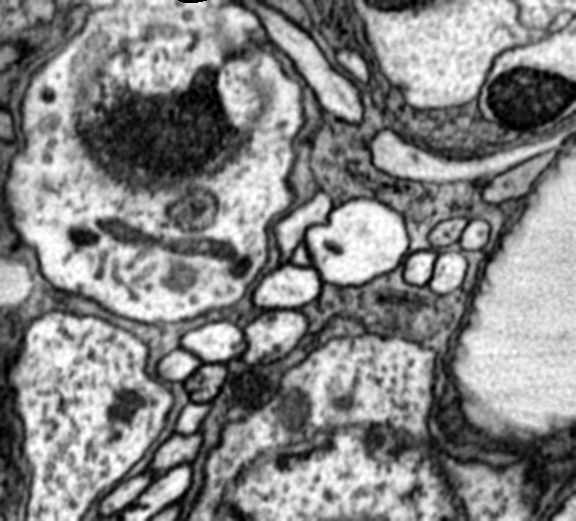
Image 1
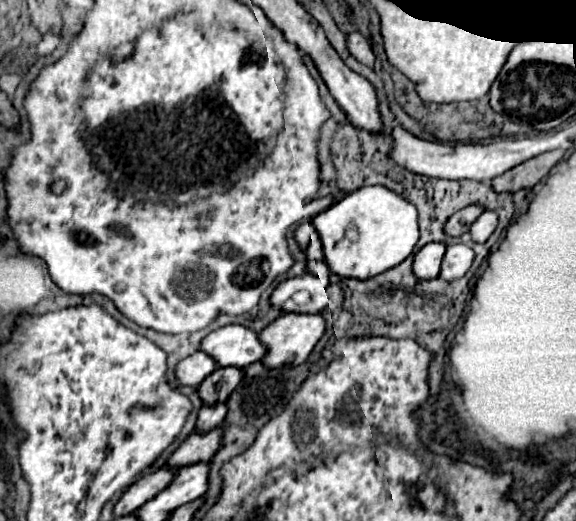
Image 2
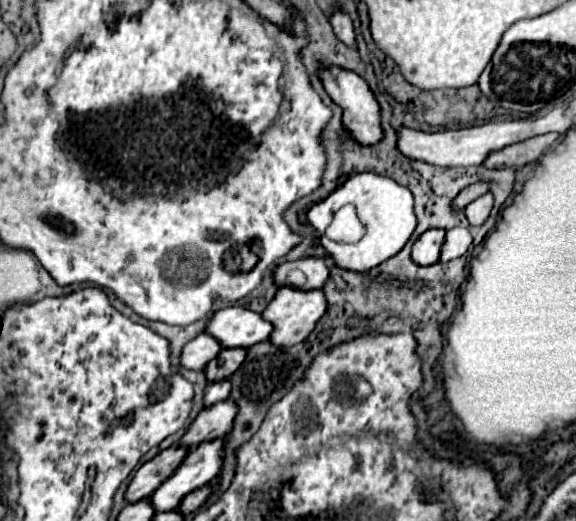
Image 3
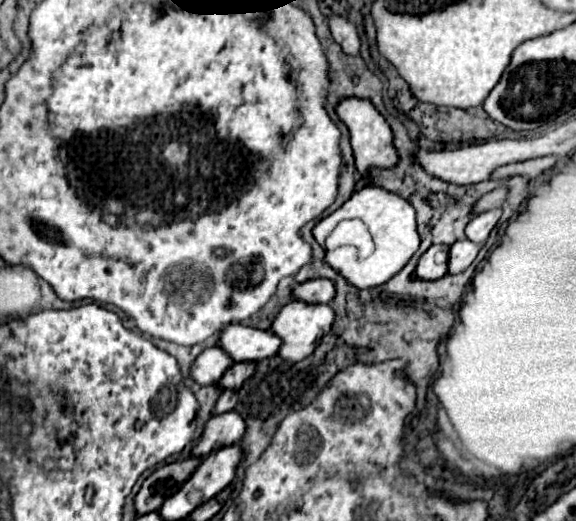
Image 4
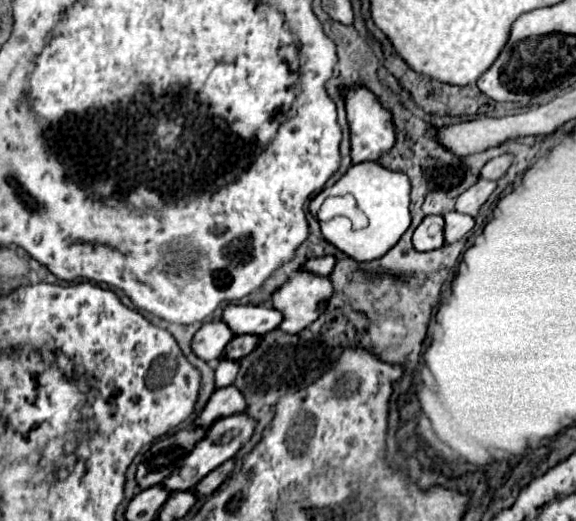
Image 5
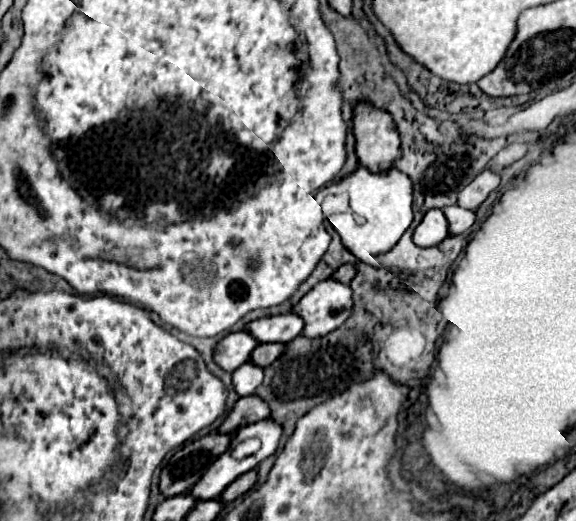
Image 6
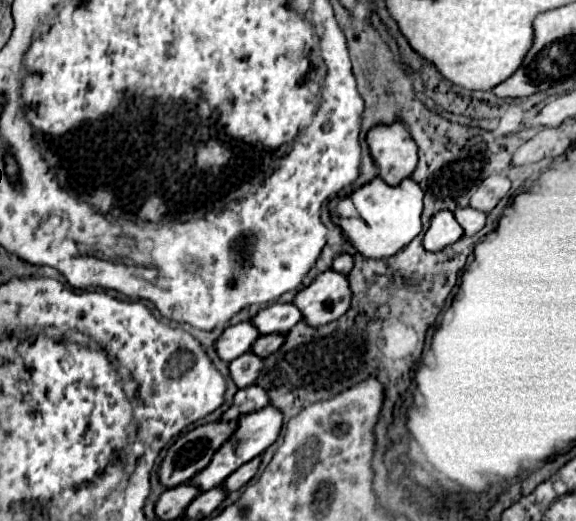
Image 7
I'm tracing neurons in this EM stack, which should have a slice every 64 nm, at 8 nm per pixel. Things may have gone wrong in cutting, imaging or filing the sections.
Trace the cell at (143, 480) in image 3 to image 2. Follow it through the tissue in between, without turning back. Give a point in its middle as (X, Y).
(147, 488)

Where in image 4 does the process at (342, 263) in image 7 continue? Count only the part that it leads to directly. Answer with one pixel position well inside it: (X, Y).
(320, 290)

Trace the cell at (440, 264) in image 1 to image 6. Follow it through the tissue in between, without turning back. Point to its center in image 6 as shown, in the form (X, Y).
(460, 219)

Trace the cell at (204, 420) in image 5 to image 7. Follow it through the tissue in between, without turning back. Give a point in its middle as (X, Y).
(253, 399)

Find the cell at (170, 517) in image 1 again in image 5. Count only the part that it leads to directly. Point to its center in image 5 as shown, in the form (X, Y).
(212, 482)

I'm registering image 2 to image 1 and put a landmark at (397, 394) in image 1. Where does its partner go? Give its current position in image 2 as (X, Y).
(400, 389)

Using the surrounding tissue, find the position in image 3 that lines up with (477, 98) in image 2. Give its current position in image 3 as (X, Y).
(465, 85)

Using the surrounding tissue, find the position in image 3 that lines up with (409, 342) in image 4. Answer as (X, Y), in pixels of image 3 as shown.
(408, 323)

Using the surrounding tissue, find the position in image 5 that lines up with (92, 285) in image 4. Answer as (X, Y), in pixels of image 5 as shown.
(84, 263)

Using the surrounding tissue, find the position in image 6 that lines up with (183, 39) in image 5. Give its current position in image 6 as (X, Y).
(181, 39)

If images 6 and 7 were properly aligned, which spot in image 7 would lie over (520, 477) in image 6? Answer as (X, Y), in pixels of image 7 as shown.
(512, 471)

